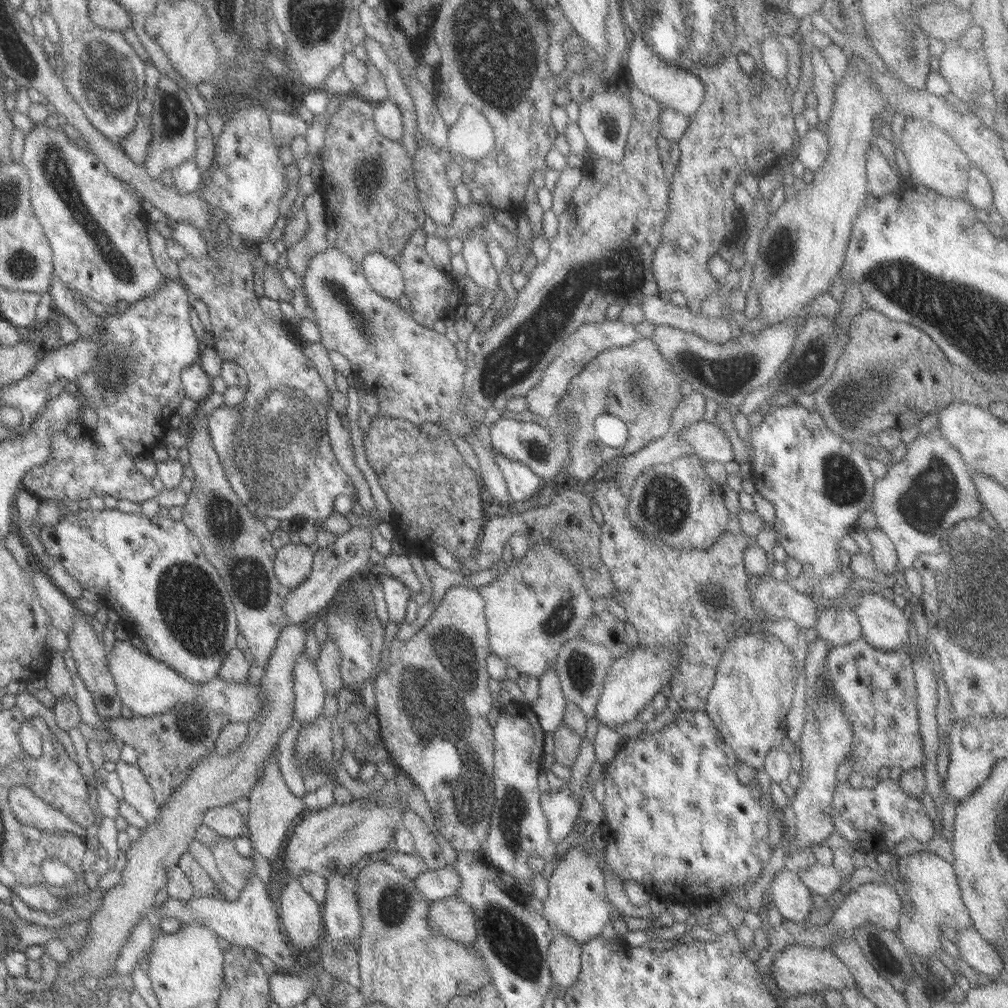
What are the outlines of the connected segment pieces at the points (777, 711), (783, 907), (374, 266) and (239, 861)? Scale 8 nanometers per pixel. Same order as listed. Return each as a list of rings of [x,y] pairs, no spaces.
[[[746,631],[727,643],[717,666],[715,683],[705,706],[706,714],[734,754],[754,769],[762,769],[768,751],[780,747],[783,741],[784,722],[795,696],[792,653],[793,650],[775,634]]]
[[[788,867],[775,874],[766,893],[786,920],[802,924],[813,911],[817,911],[810,890],[802,884],[795,870]]]
[[[368,253],[360,265],[368,284],[380,296],[397,302],[404,294],[403,274],[395,261],[380,253]]]
[[[221,837],[211,848],[214,858],[218,859],[224,882],[237,891],[242,891],[255,873],[254,860],[240,856],[234,848],[234,842],[227,837]]]

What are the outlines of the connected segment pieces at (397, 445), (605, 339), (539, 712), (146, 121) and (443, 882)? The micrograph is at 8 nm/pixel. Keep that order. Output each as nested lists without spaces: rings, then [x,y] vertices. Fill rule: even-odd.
[[[373,418],[363,438],[370,467],[392,505],[390,523],[405,554],[433,555],[434,546],[442,546],[460,562],[471,562],[486,523],[480,499],[480,480],[470,469],[453,443],[453,436],[442,426],[428,423],[416,426],[402,419]]]
[[[605,318],[602,322],[598,322],[598,324],[583,323],[576,332],[569,335],[562,342],[558,355],[554,357],[554,361],[542,373],[542,379],[527,393],[527,409],[544,419],[550,420],[550,417],[556,414],[557,405],[565,396],[570,380],[582,372],[587,363],[590,363],[598,354],[607,349],[626,347],[641,338],[642,335],[636,326],[620,321],[620,319],[608,321]]]
[[[556,670],[546,671],[539,678],[539,697],[529,705],[530,713],[542,730],[552,732],[563,721],[566,697]]]
[[[145,97],[140,101],[134,130],[119,144],[134,164],[143,164],[149,144],[152,143],[152,111],[153,102]]]
[[[451,866],[440,871],[426,871],[414,879],[414,887],[428,903],[454,897],[460,888],[460,877]]]

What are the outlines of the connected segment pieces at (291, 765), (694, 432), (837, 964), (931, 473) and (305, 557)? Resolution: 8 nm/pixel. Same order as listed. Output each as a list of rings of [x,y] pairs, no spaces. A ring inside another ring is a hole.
[[[293,720],[291,725],[286,729],[286,732],[282,733],[280,742],[276,746],[277,763],[279,771],[282,773],[286,786],[293,792],[298,798],[303,798],[307,793],[304,786],[304,779],[298,765],[296,764],[294,747],[298,731],[306,727]]]
[[[706,420],[698,421],[685,428],[678,436],[686,441],[692,448],[692,454],[702,459],[702,462],[719,462],[725,464],[733,460],[733,450],[729,437],[721,429],[717,420],[708,423]]]
[[[793,945],[786,947],[774,957],[774,965],[771,965],[771,987],[775,993],[785,993],[789,996],[802,996],[803,994],[821,993],[826,990],[841,992],[845,988],[857,988],[856,981],[849,968],[844,965],[830,949],[818,947],[806,947],[805,945]]]
[[[939,428],[916,437],[907,446],[905,457],[889,470],[882,479],[878,479],[873,493],[871,512],[876,516],[877,529],[888,535],[897,550],[897,562],[904,569],[912,568],[921,554],[935,554],[941,551],[941,538],[961,520],[979,518],[985,506],[980,502],[979,493],[970,480],[965,462],[960,453],[946,442]]]
[[[289,543],[277,549],[273,571],[278,582],[288,589],[294,589],[310,574],[313,565],[313,552],[300,543]]]

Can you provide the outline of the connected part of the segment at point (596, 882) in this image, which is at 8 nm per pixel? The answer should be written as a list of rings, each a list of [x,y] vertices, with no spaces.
[[[582,846],[572,847],[568,853],[559,856],[560,864],[552,872],[548,882],[548,898],[542,902],[542,915],[552,929],[569,936],[582,946],[601,936],[607,922],[626,917],[613,909],[606,895],[606,877],[596,862],[596,855],[588,853]]]

